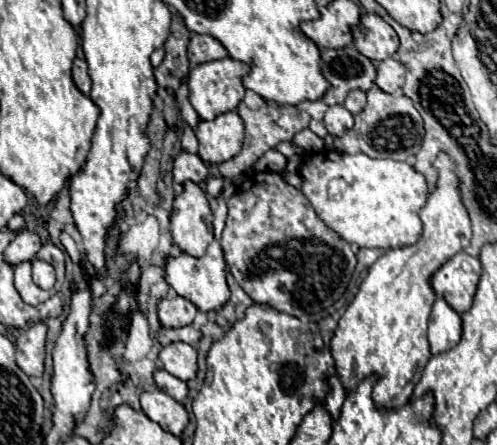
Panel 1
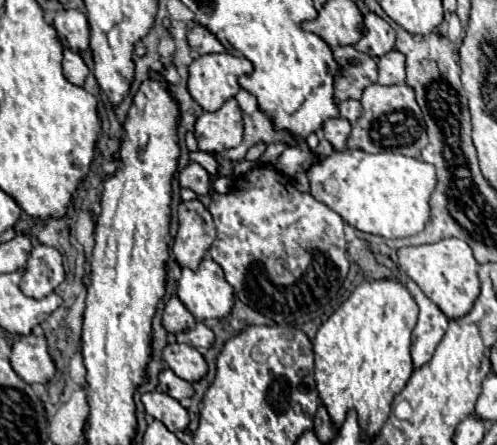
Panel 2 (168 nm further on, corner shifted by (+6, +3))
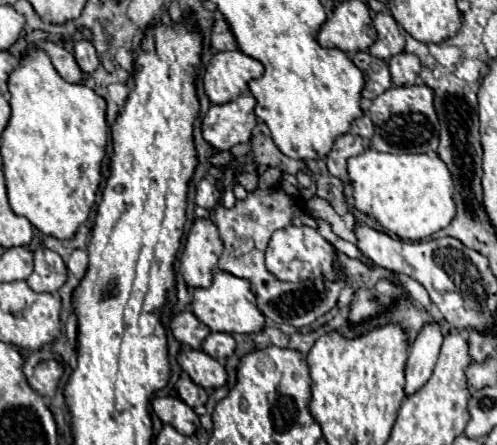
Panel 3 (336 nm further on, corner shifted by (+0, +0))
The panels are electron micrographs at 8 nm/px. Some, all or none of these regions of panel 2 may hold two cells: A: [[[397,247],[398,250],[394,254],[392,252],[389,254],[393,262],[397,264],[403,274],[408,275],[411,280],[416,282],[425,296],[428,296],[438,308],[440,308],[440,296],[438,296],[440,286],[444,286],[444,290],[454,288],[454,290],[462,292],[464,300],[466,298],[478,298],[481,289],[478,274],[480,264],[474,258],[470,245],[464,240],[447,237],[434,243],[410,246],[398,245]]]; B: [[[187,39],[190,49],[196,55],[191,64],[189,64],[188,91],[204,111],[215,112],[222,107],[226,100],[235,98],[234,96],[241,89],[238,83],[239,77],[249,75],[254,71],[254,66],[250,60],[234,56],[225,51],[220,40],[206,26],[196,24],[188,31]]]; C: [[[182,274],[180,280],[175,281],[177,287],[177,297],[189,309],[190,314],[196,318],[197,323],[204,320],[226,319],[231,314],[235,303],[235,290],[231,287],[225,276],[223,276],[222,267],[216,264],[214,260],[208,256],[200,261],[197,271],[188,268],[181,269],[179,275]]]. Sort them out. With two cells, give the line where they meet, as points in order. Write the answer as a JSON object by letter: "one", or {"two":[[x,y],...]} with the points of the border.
{"A":"one","B":{"two":[[224,51],[210,53],[196,56]]},"C":"one"}

